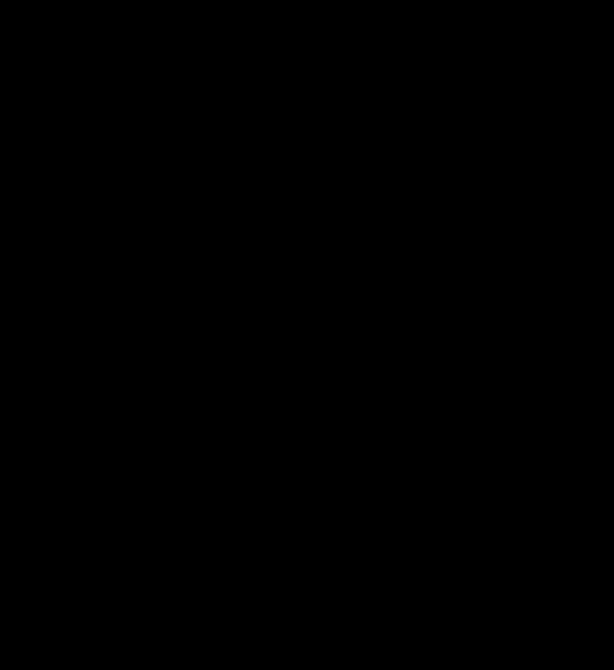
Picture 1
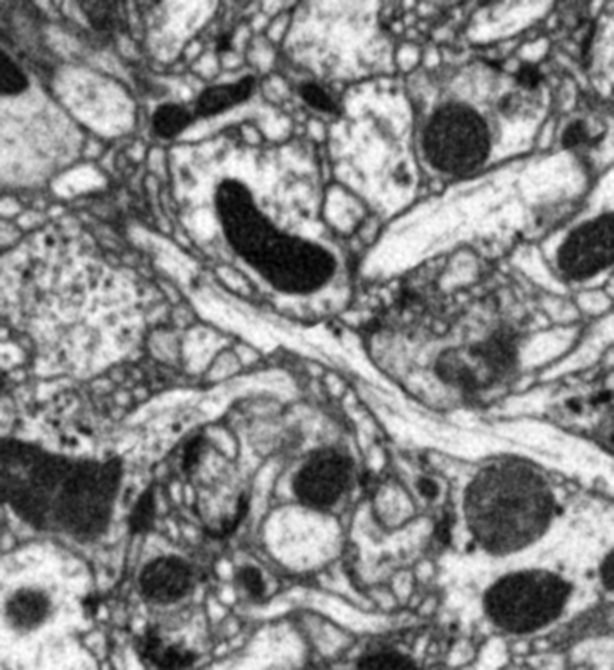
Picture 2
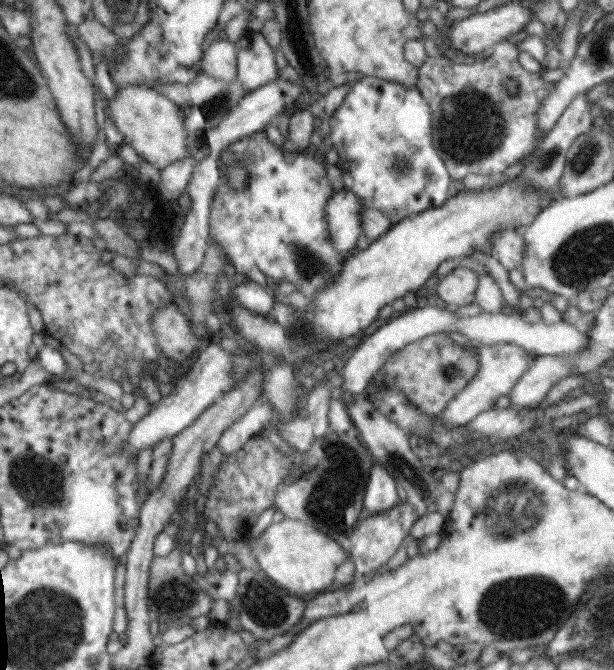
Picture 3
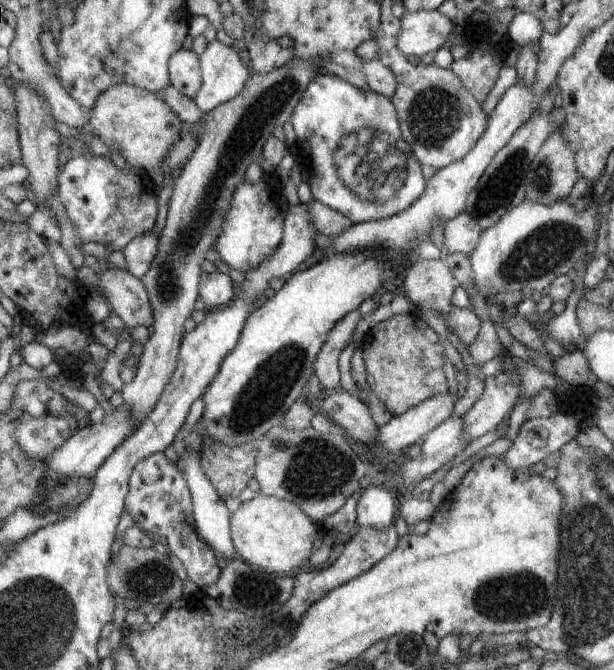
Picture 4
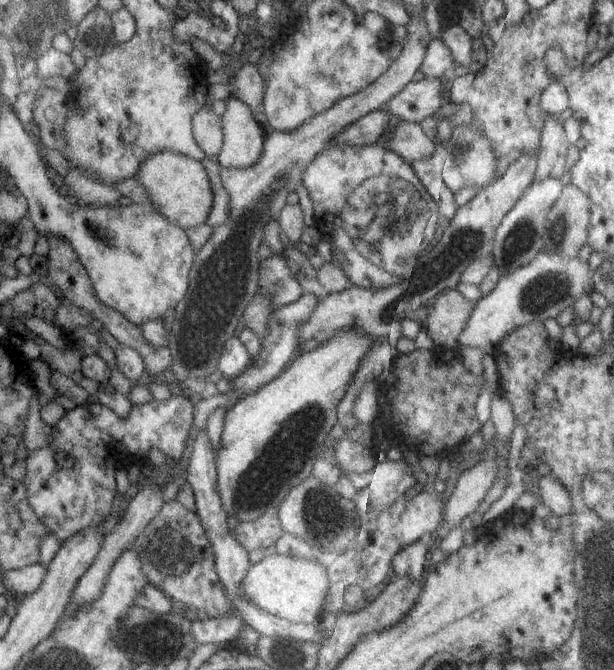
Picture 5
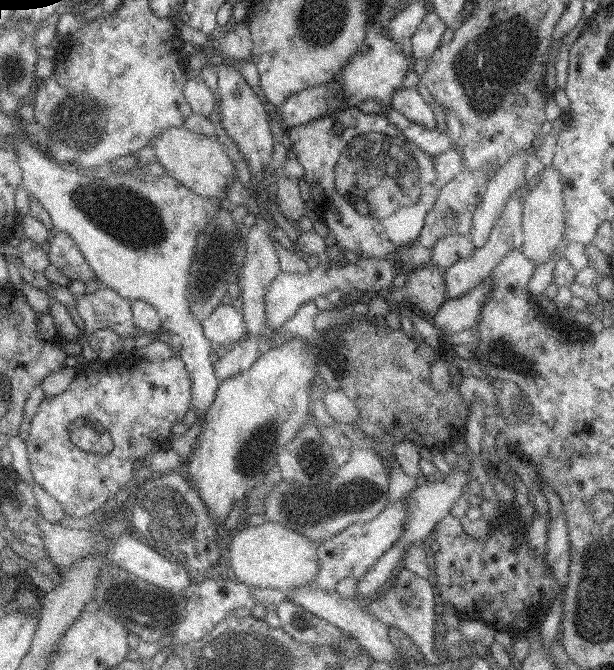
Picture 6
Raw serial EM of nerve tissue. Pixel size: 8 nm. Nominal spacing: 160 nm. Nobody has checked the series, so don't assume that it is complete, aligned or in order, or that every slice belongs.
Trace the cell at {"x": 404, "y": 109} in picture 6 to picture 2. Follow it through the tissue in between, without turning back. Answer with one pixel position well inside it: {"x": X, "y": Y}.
{"x": 333, "y": 31}

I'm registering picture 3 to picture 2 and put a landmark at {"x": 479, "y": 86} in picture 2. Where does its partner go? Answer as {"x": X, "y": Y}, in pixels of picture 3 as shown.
{"x": 502, "y": 80}

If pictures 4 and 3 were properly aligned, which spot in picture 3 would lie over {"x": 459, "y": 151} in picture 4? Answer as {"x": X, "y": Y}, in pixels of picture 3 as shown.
{"x": 485, "y": 157}

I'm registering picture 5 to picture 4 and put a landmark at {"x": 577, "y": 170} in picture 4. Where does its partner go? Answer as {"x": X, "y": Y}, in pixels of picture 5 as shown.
{"x": 608, "y": 200}

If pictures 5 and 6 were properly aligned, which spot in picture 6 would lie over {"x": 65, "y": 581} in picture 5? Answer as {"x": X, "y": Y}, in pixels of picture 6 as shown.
{"x": 74, "y": 549}

